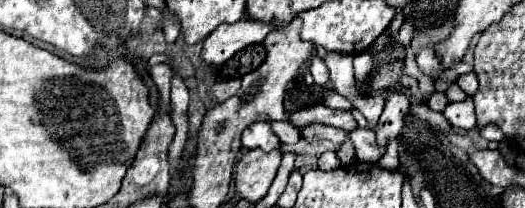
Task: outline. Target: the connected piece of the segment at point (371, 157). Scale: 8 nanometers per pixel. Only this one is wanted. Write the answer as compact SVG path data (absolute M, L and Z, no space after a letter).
M353 131L349 133L349 139L357 151L357 159L365 163L375 163L385 151L377 149L375 131Z

